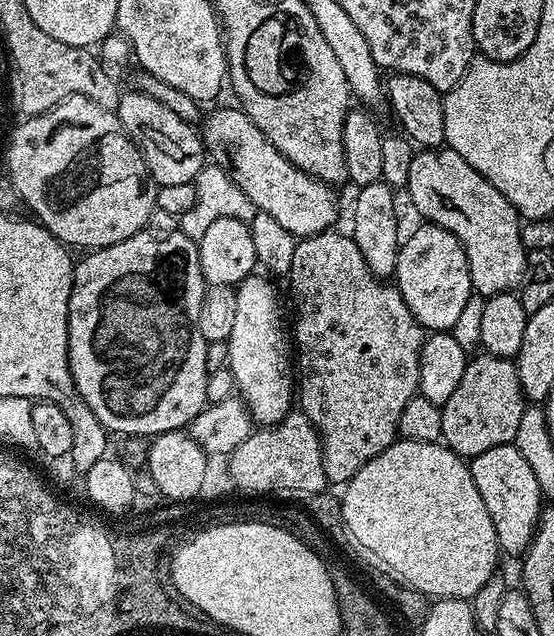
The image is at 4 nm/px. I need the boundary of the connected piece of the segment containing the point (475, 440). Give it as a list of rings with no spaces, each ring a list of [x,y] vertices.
[[[476,354],[468,358],[465,373],[457,385],[457,390],[445,401],[441,413],[442,442],[450,447],[456,455],[474,457],[485,453],[485,449],[493,449],[497,445],[514,443],[517,428],[521,426],[521,413],[525,406],[521,381],[517,377],[517,369],[510,359],[498,359],[495,355]]]

